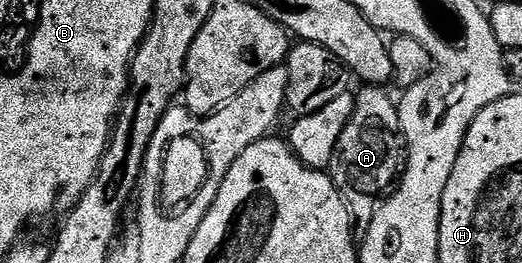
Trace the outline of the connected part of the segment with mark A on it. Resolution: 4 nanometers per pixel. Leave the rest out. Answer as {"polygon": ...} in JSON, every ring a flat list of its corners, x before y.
{"polygon":[[366,85,354,96,354,112,344,125,344,133,340,133,340,141,336,141,336,153,328,168,330,179,336,185,340,197,345,201,350,218,350,232,355,244,361,245,370,232,372,217,376,217,380,204,393,192,404,170,406,157,406,136,402,134,398,103,390,100,390,95,378,85]]}

